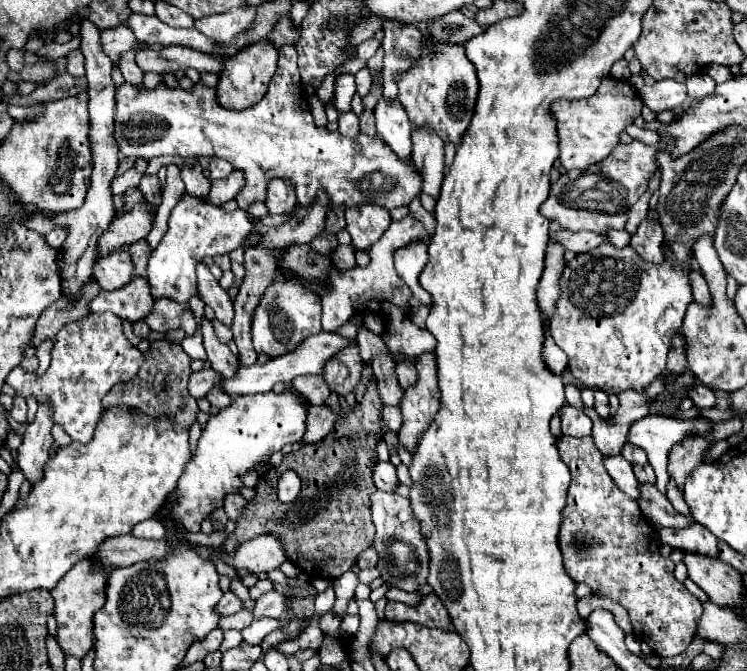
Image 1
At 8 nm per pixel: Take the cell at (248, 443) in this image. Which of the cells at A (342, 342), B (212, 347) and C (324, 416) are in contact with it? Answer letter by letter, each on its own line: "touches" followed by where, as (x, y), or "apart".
A: touches (253, 393)
B: apart
C: touches (304, 420)

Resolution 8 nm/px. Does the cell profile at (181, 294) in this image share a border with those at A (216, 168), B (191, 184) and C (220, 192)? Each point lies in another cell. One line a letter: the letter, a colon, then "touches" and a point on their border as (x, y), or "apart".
A: apart
B: touches (196, 196)
C: touches (212, 203)

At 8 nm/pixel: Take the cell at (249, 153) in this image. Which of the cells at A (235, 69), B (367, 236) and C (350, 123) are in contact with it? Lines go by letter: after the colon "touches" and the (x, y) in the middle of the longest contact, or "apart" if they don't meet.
A: touches (253, 104)
B: touches (370, 204)
C: touches (347, 136)

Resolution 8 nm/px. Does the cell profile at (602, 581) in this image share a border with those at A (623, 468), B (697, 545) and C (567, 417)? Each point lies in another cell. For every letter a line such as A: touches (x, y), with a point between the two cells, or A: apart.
A: touches (616, 483)
B: touches (659, 537)
C: touches (575, 436)

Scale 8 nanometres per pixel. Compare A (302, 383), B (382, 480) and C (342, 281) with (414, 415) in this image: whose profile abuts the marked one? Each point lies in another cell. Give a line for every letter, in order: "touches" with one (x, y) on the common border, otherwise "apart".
A: apart
B: apart
C: touches (424, 353)

